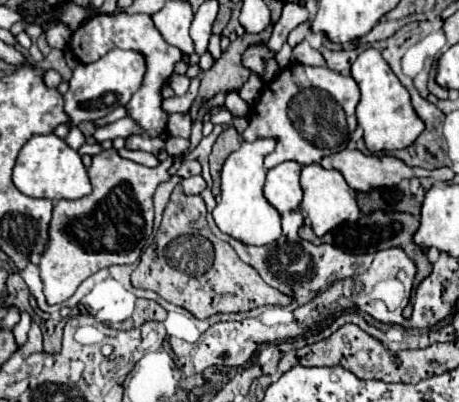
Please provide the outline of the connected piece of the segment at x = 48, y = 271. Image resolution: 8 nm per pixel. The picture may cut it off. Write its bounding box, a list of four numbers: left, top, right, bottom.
[40,148,172,304]

